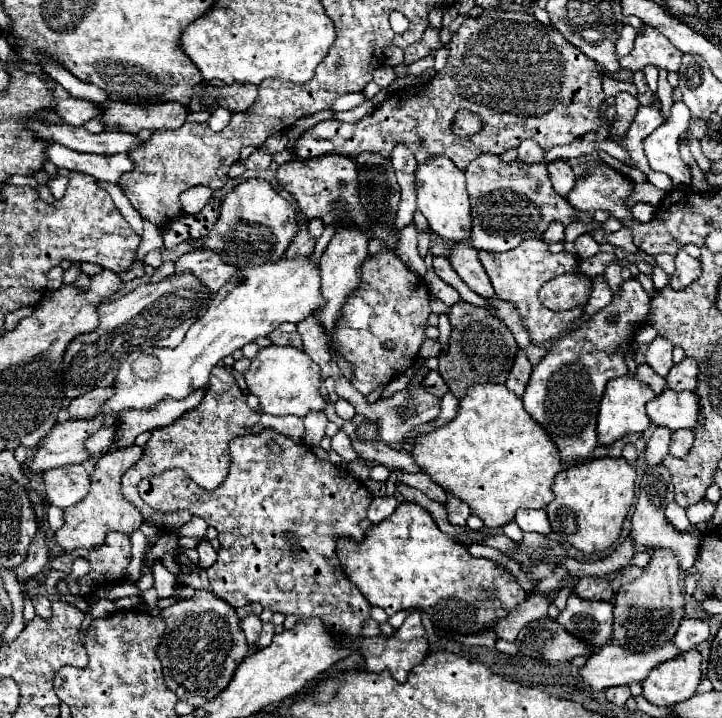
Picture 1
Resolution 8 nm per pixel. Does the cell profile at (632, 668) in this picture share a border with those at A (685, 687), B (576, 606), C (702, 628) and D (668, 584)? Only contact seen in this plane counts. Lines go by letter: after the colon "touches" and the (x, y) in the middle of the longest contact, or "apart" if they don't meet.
A: touches (660, 663)
B: touches (603, 645)
C: touches (677, 646)
D: touches (640, 651)

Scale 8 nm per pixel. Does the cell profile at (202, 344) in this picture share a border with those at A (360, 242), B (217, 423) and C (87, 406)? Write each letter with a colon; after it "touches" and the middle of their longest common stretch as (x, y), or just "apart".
A: touches (320, 289)
B: touches (209, 375)
C: touches (106, 399)

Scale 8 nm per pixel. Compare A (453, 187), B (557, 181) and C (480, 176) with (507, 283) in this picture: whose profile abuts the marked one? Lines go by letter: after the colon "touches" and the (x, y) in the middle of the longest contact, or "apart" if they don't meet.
A: apart
B: apart
C: touches (510, 249)

